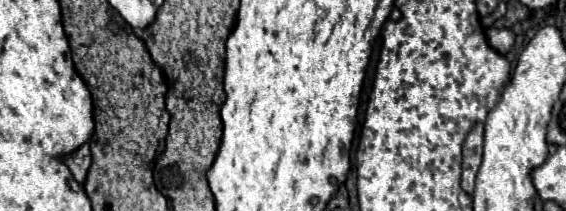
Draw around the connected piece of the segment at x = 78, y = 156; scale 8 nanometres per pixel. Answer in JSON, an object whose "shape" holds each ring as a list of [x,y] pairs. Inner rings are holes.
{"shape":[[[82,144],[78,150],[74,150],[74,152],[64,156],[64,164],[70,168],[70,172],[74,174],[76,182],[80,182],[80,184],[84,184],[84,180],[86,180],[90,162],[92,162],[92,158],[90,158],[88,144]]]}

